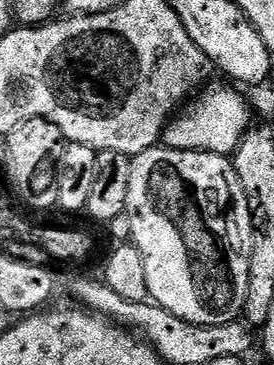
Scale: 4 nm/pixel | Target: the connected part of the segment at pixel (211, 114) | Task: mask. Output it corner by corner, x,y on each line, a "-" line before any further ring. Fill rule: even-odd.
227,83
224,84
216,84
213,88
205,87
169,123
162,137
163,147
190,150
191,152
216,152
220,156
228,156
235,153
241,138
243,138
244,133
250,127
248,104
235,92
235,90
237,91
235,87
229,86
-
227,86
233,89
227,88

